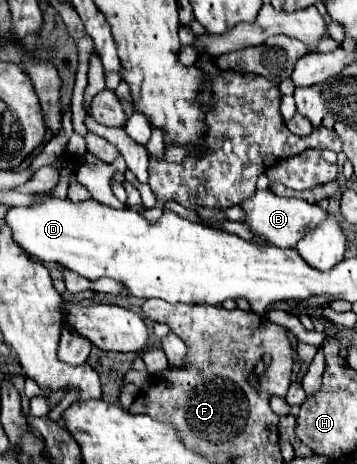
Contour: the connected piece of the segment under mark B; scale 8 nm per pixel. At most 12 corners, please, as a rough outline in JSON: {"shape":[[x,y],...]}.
{"shape":[[258,190],[240,206],[252,234],[294,248],[326,210]]}

